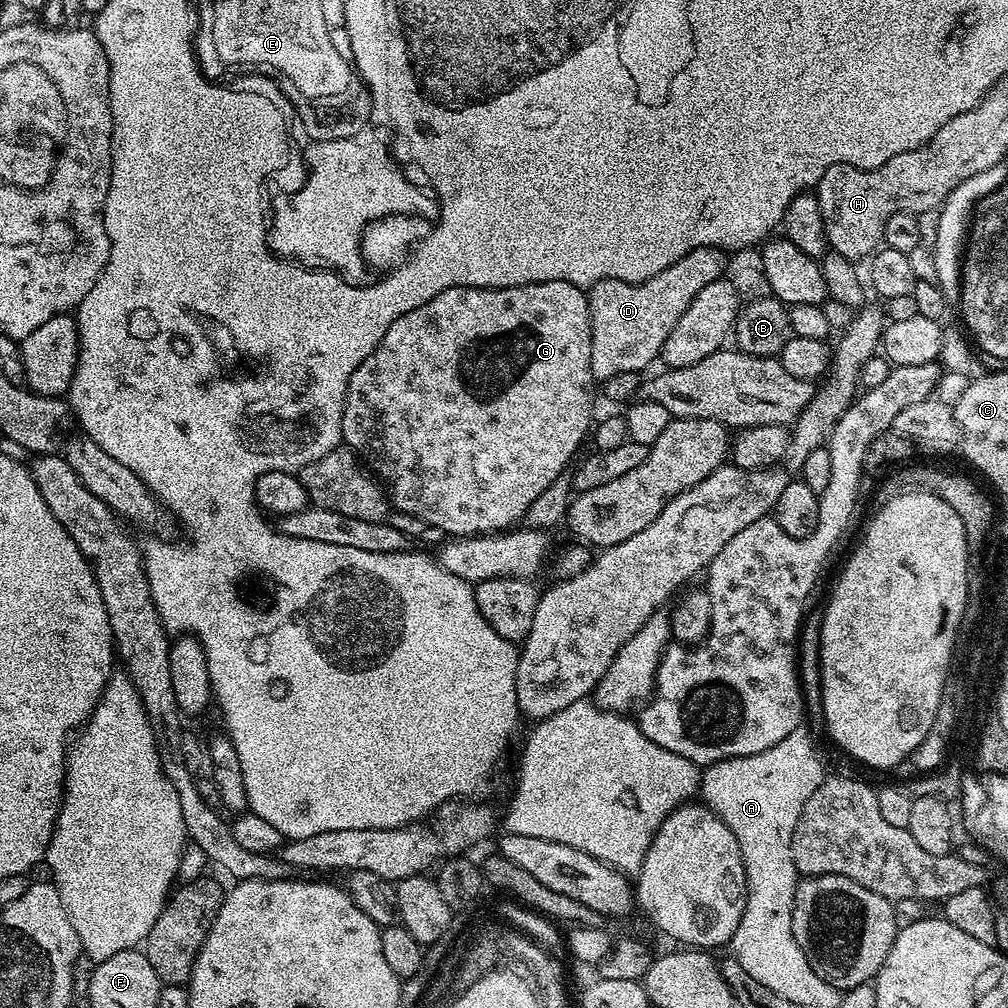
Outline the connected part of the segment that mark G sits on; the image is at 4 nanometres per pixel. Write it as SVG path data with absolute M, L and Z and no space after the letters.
M555 280L509 288L447 288L442 290L442 294L430 298L430 302L418 306L418 310L410 310L395 320L374 354L370 354L370 358L354 370L348 383L342 422L338 426L339 435L343 443L345 440L344 444L382 481L383 487L390 493L390 504L395 511L397 508L408 516L417 516L430 527L449 532L448 536L452 538L503 533L519 525L527 517L538 494L565 475L567 468L564 467L571 462L572 455L579 450L580 443L586 440L593 427L591 345L588 293L570 282Z

